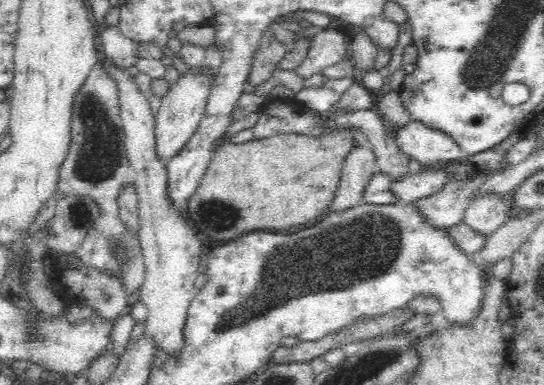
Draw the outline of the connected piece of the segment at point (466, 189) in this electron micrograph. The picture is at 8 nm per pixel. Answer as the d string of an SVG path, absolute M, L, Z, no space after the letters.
M479 173L467 179L465 183L451 178L451 181L437 193L420 197L412 204L425 223L432 225L435 229L446 229L446 226L461 222L465 208L471 203L472 191L479 187L485 174L487 173Z

